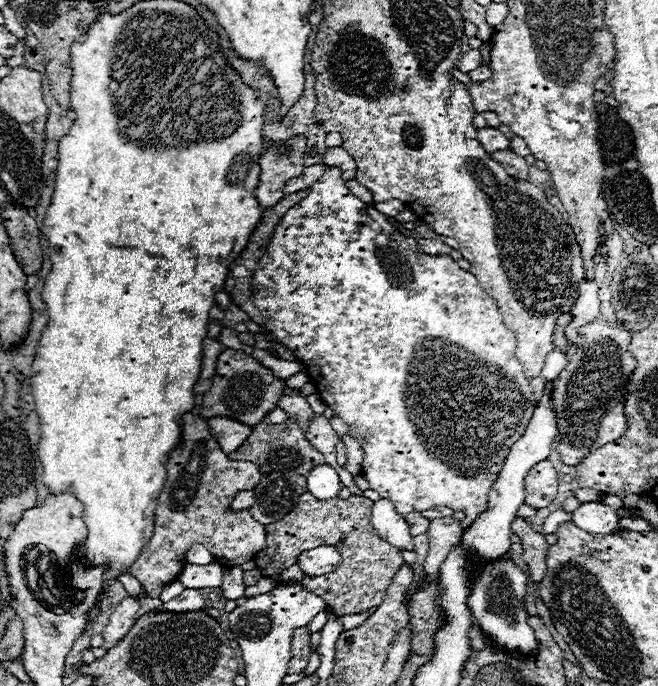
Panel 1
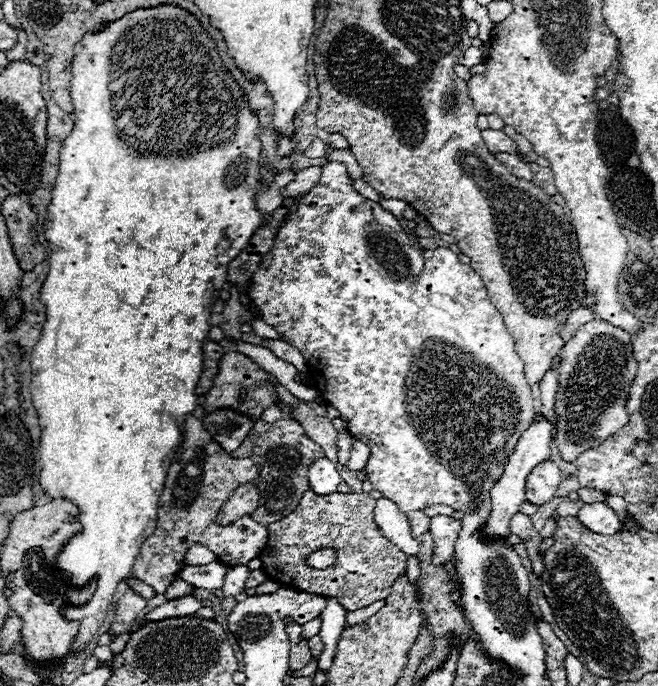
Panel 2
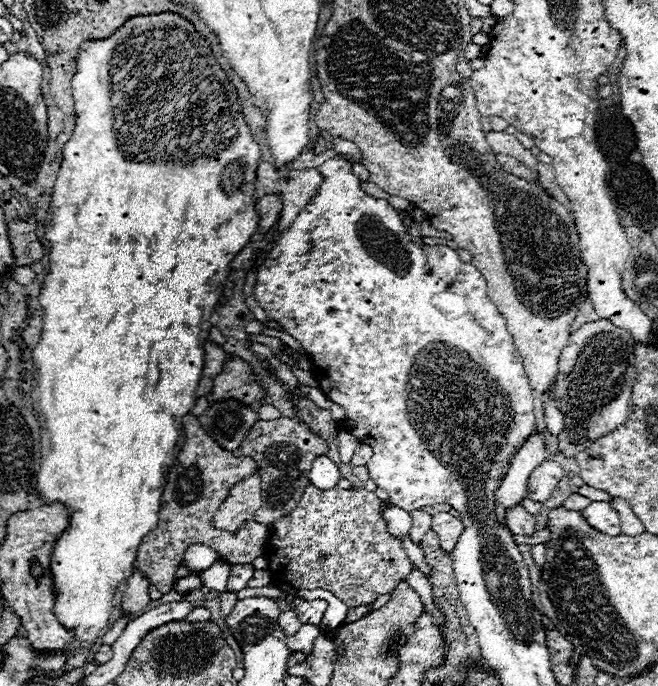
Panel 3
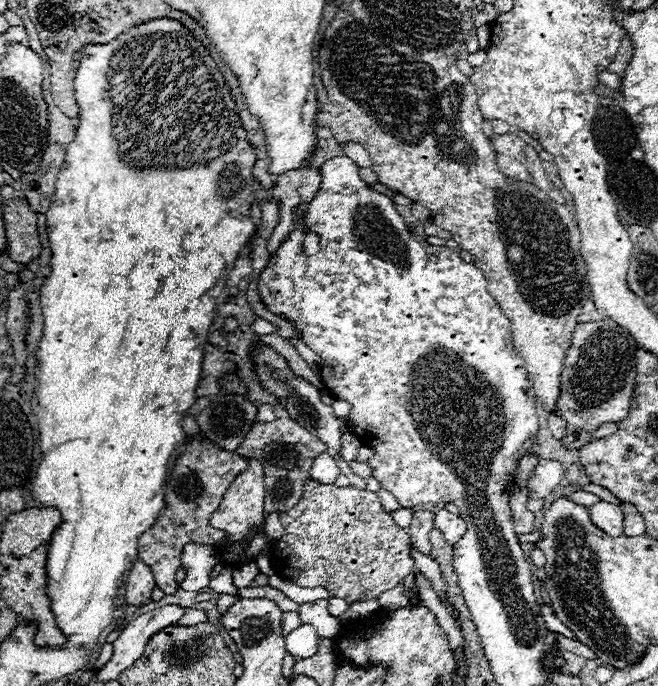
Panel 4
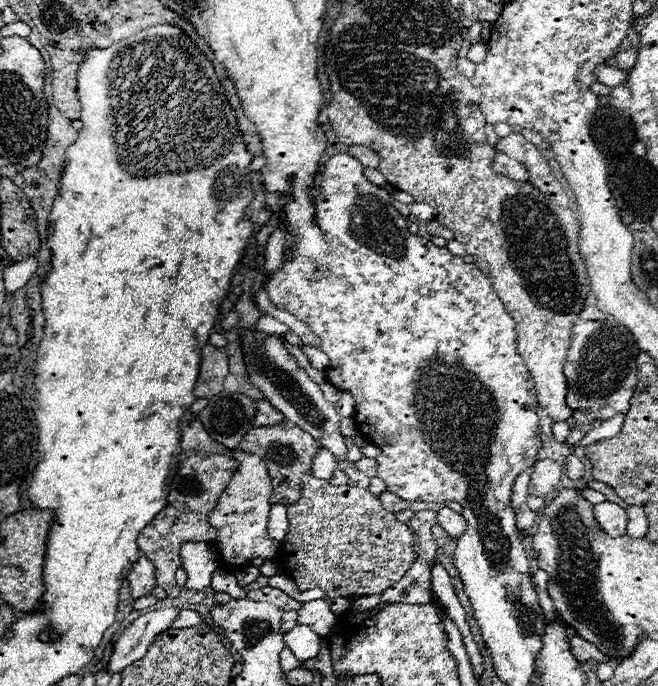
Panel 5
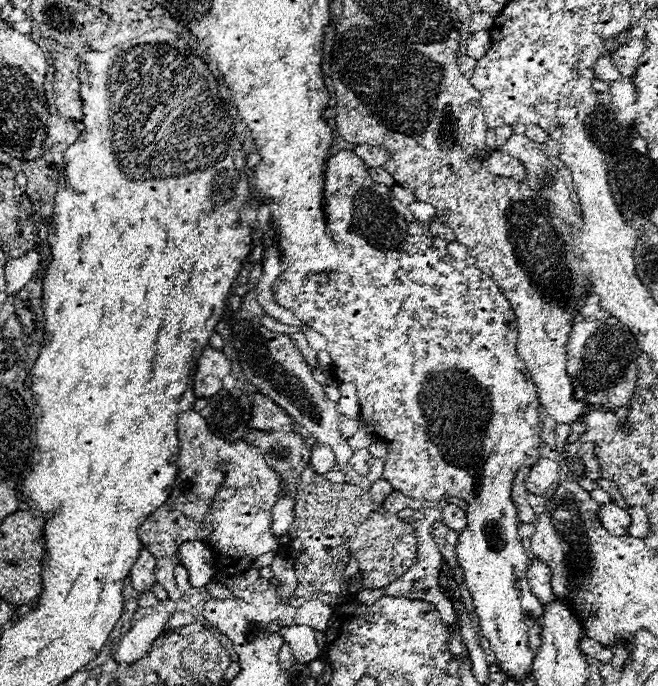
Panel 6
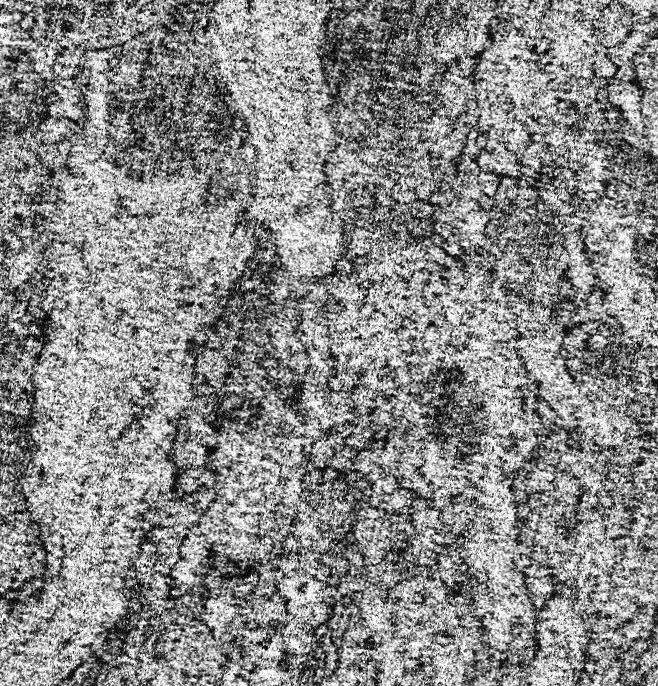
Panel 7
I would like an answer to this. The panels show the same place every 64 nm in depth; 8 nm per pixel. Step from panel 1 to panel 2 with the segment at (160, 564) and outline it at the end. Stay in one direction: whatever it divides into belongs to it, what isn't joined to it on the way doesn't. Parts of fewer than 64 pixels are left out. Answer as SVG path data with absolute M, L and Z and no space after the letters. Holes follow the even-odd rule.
M186 414L182 444L176 450L176 456L168 468L164 492L158 502L156 530L142 544L132 568L132 576L152 586L156 594L164 594L166 588L176 580L178 572L184 568L186 550L196 542L206 544L212 552L216 552L218 562L222 562L224 566L248 564L252 558L258 558L258 554L266 548L268 542L266 526L249 516L243 516L238 520L238 524L216 524L216 516L228 496L232 496L238 486L256 480L256 462L252 462L250 458L230 458L230 454L224 452L220 444L212 440L202 420L194 418L192 414Z

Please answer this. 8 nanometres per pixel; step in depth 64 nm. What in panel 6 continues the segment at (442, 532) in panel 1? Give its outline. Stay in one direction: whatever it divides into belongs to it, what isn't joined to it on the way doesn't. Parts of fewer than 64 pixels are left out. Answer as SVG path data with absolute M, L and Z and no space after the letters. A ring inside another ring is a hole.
M444 506L440 510L440 520L446 524L448 530L460 534L464 528L466 528L466 518L464 518L464 512L460 512L456 506Z

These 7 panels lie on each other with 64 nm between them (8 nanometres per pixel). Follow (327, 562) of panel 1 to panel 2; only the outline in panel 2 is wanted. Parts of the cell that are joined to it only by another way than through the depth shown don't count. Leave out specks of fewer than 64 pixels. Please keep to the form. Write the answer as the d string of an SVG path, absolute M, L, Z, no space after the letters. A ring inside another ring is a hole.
M320 548L306 558L306 566L318 568L318 570L330 568L332 564L336 564L336 552L332 548Z

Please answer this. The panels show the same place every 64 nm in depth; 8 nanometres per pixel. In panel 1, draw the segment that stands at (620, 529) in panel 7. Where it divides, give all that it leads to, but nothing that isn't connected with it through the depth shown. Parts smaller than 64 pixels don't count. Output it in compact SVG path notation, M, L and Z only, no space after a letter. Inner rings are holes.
M586 502L574 510L572 522L592 534L612 534L618 532L618 514L614 508L602 502Z

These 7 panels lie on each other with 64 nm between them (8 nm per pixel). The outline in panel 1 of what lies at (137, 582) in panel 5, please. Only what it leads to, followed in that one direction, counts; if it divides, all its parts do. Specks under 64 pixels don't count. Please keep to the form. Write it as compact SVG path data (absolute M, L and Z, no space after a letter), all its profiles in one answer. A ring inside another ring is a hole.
M128 596L126 600L122 600L114 612L110 614L108 618L108 624L104 626L102 630L102 638L104 638L104 644L102 648L112 648L118 640L122 640L126 636L126 632L132 628L132 624L136 622L136 612L138 612L138 602L134 596Z

